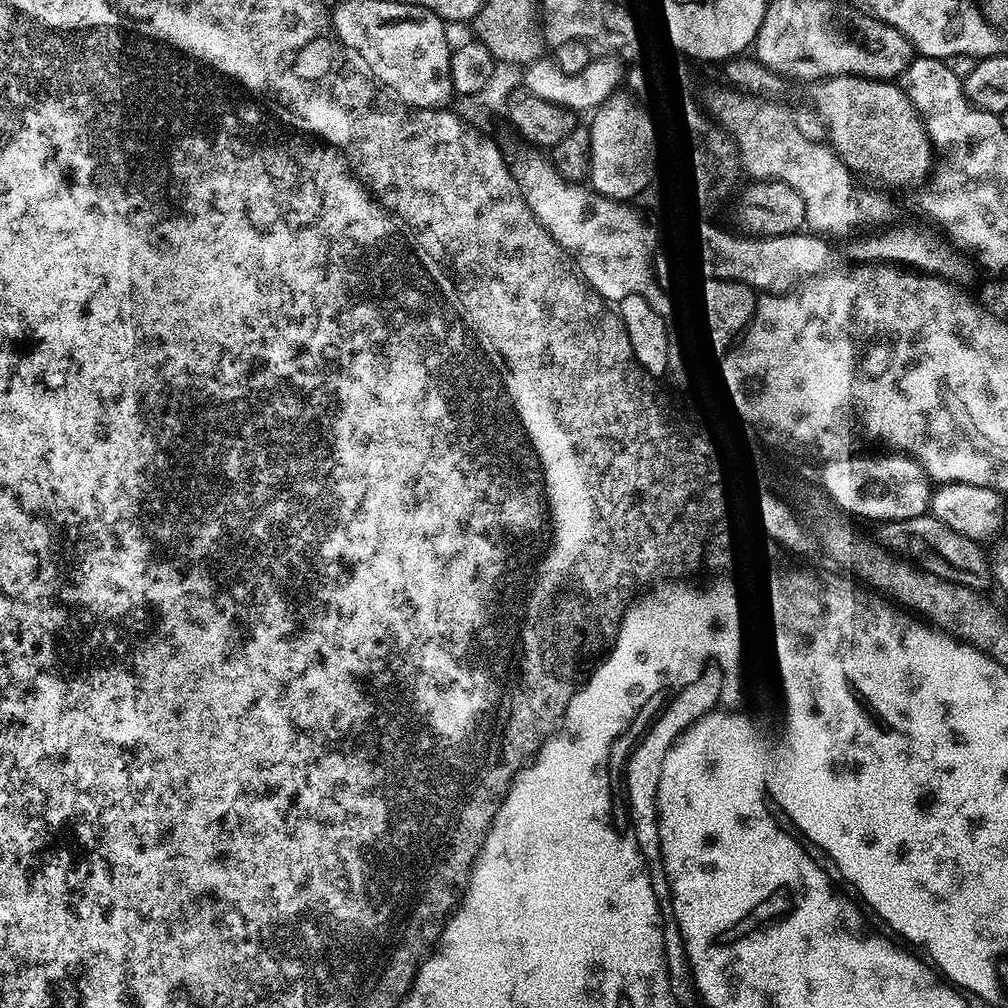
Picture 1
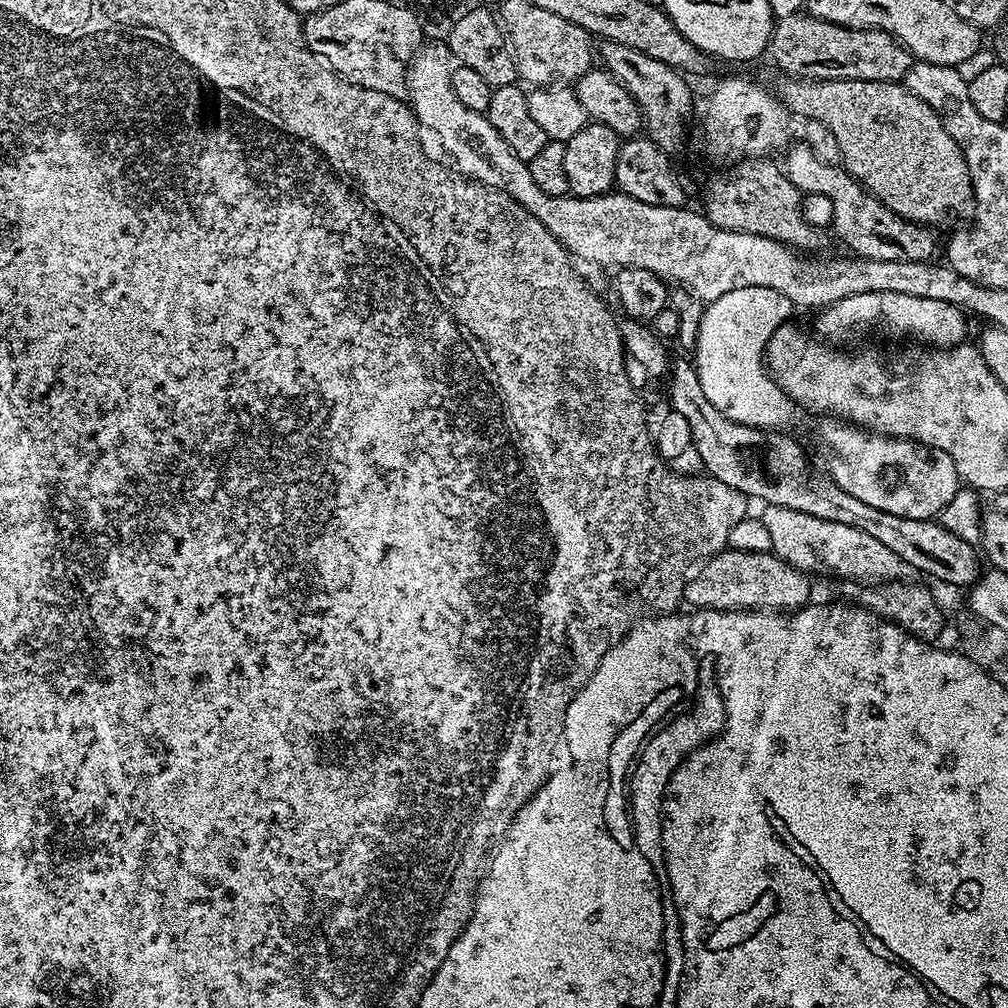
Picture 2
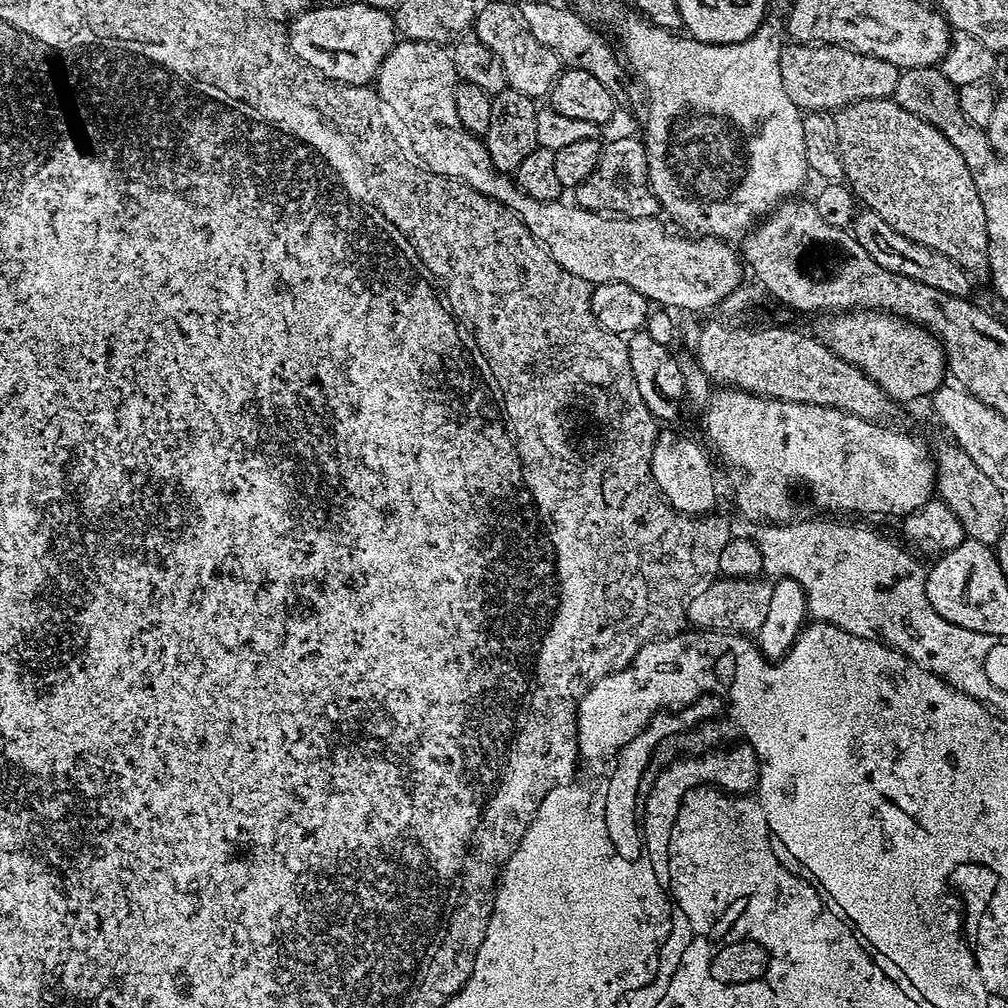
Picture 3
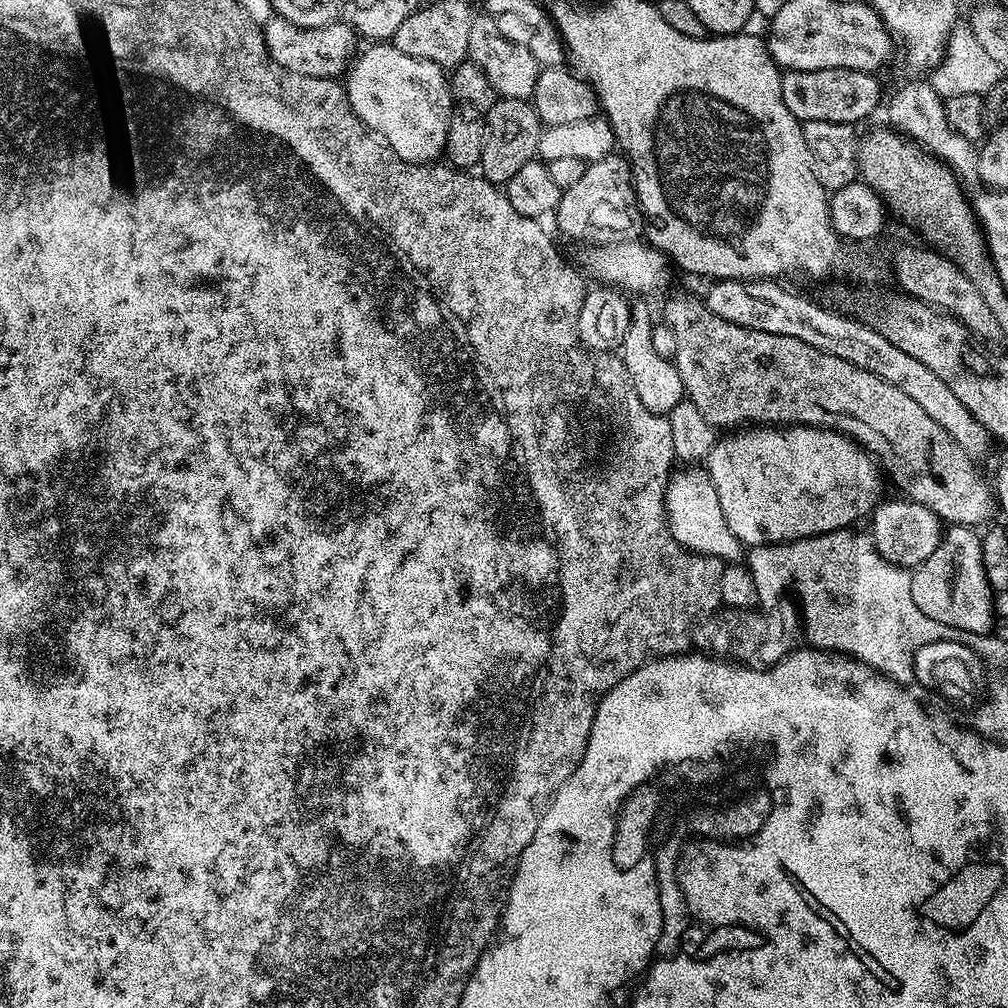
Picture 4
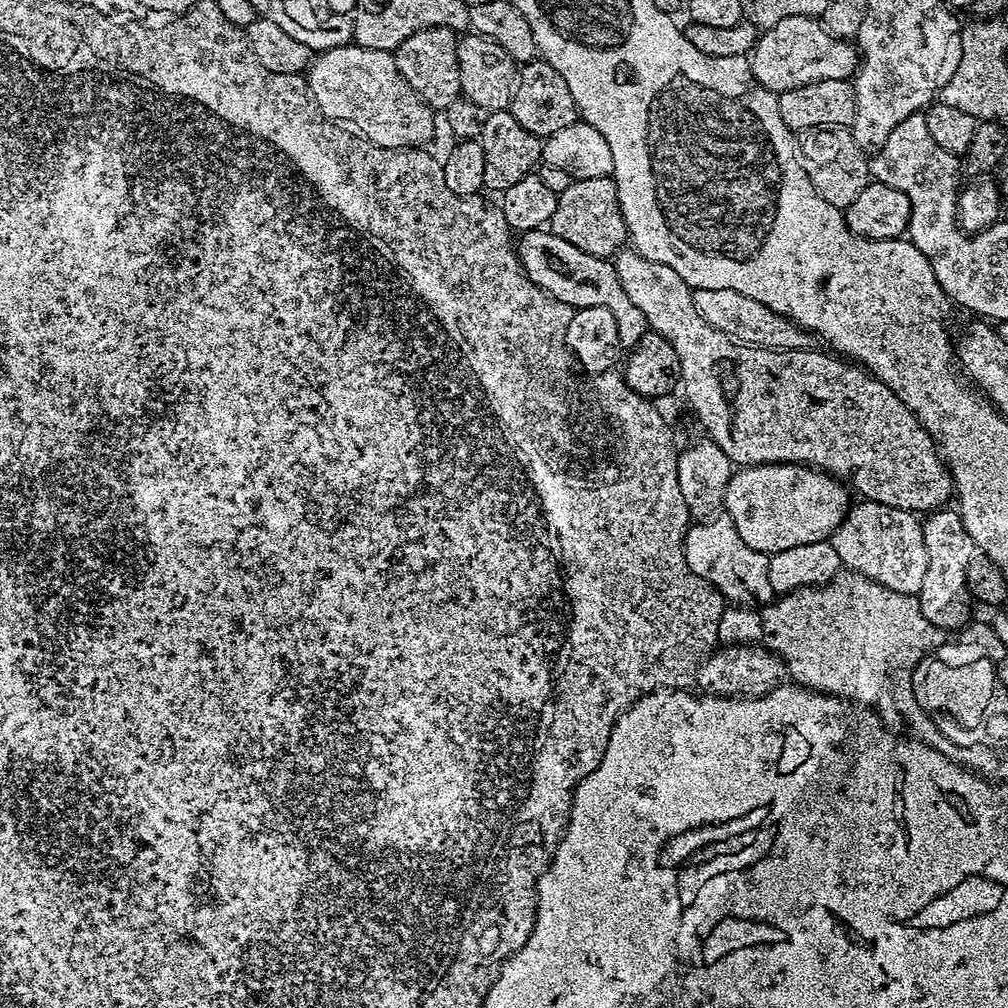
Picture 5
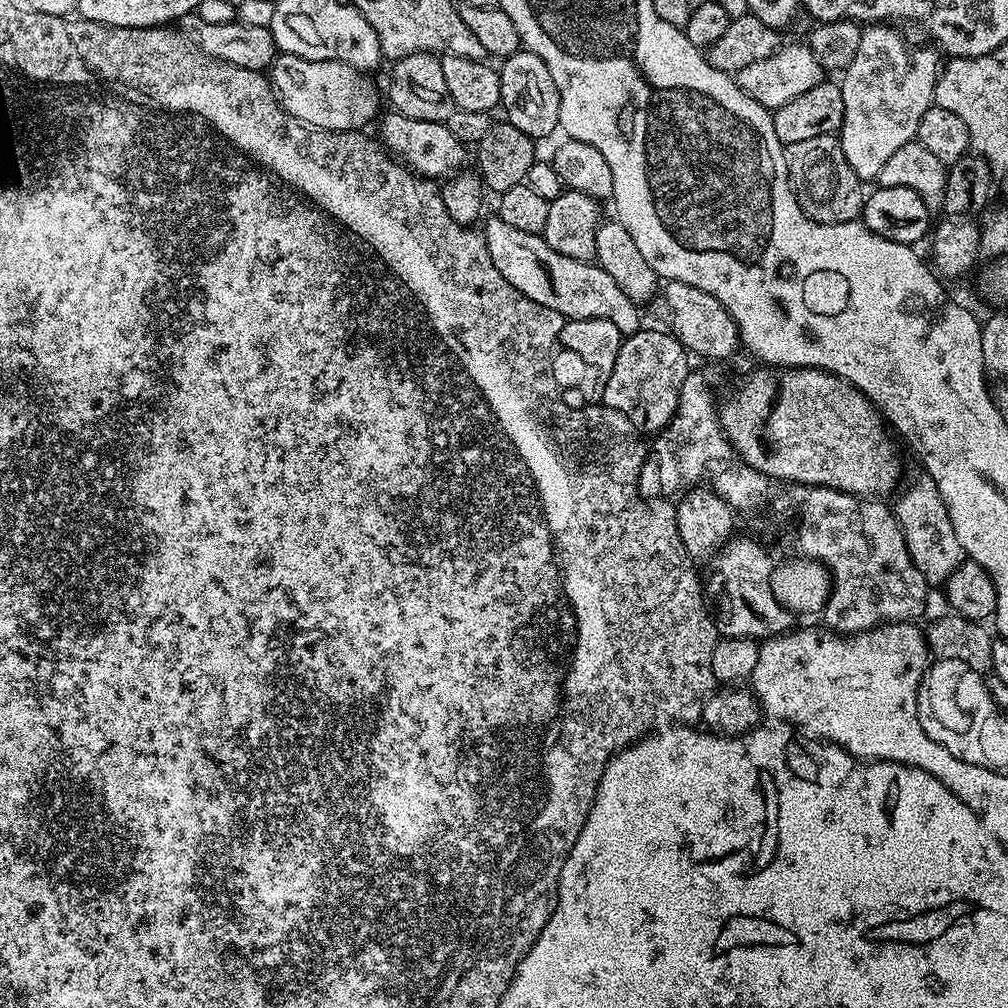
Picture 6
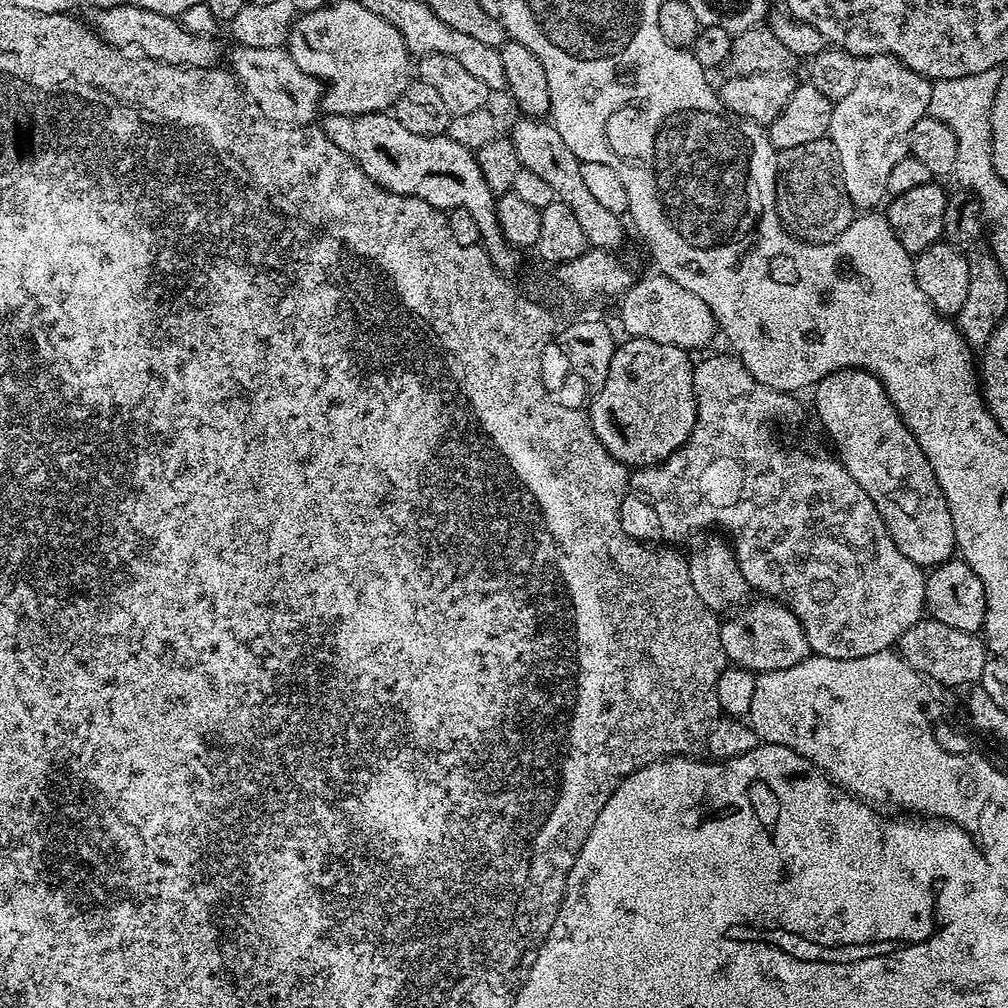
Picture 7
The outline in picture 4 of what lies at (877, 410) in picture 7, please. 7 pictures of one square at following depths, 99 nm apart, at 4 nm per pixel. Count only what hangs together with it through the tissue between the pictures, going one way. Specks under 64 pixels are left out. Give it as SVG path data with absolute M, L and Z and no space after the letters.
M961 524L949 527L933 556L911 573L911 593L918 610L953 633L969 632L972 636L980 636L992 628L994 591L983 569L981 539L981 533L975 528Z

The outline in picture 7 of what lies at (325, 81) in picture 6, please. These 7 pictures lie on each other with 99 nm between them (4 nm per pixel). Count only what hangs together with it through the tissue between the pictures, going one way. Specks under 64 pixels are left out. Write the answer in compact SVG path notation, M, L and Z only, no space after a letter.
M236 46L233 47L233 49L230 72L238 81L243 95L247 97L249 101L252 99L253 102L264 111L261 112L263 119L270 120L272 123L281 126L308 126L315 121L312 119L315 118L316 111L319 113L322 108L321 81L317 80L315 76L311 76L302 70L298 70L294 58L290 58L290 54L283 47L246 48L243 46Z

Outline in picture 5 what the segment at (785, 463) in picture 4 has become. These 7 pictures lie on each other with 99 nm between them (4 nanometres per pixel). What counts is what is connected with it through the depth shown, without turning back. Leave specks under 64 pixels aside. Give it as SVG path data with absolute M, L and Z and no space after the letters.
M754 464L737 469L724 494L723 509L733 520L738 534L748 547L774 555L788 548L827 541L848 515L852 496L843 481L803 464Z

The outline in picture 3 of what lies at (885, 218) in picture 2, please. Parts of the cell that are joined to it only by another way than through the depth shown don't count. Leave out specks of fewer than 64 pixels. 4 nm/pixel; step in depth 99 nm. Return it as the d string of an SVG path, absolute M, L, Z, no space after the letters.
M869 210L857 211L855 220L850 225L852 237L878 262L878 266L886 266L894 274L902 274L906 278L914 278L918 282L926 282L926 286L934 286L951 296L967 297L969 273L964 268L955 264L950 258L920 245L918 242L911 241L910 238L903 237L902 234L894 230L889 223L884 222L877 213Z

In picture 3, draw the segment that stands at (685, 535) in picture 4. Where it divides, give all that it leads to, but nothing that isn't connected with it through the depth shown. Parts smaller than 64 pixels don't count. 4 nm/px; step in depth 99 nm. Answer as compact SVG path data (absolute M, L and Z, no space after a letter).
M661 429L652 453L651 472L661 495L677 512L701 516L713 509L711 507L716 502L716 476L707 452L698 443Z

